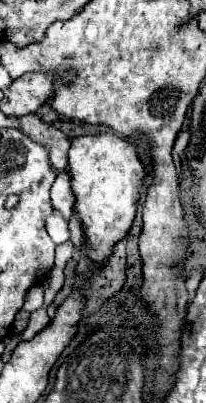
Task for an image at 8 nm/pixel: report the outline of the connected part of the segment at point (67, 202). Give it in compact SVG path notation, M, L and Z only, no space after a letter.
M65 170L57 176L57 180L51 186L51 204L65 220L69 220L75 204L75 194L71 192L71 174Z

